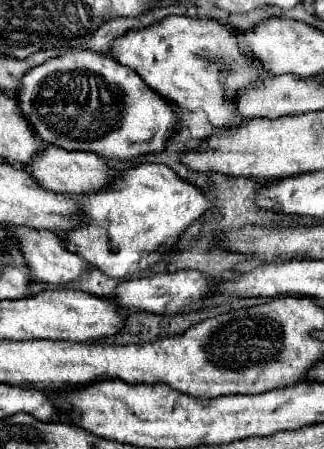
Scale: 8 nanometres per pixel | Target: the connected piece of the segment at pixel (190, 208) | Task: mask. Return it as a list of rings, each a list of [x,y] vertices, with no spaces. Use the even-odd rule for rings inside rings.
[[[142,163],[124,171],[108,191],[78,201],[80,207],[88,209],[92,221],[76,229],[76,233],[66,233],[68,249],[76,249],[90,265],[116,279],[152,271],[176,247],[182,233],[212,207],[212,197],[200,187],[158,163]]]

